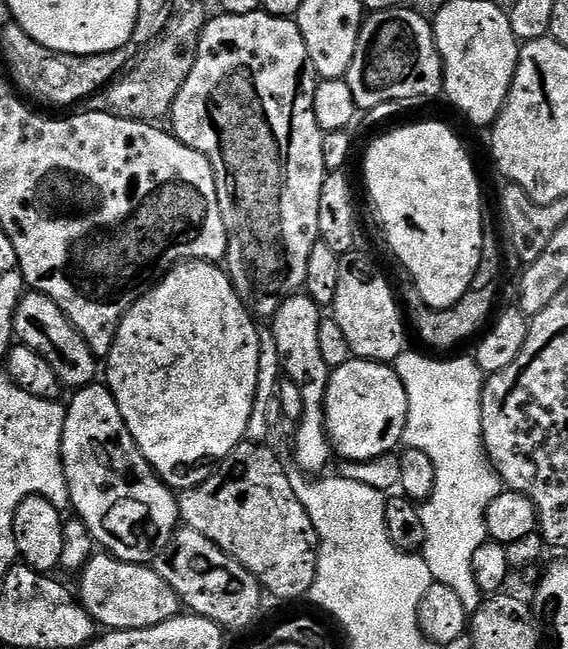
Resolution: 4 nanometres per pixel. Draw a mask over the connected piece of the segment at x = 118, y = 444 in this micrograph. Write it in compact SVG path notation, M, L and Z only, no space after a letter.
M92 384L89 388L81 387L75 393L77 396L66 404L62 434L62 458L68 483L66 496L67 499L72 499L72 504L76 507L75 515L86 518L89 532L93 534L99 534L100 531L109 532L120 543L114 549L116 559L129 560L132 563L144 562L149 559L147 556L151 552L169 547L181 523L178 496L160 481L163 479L156 469L141 454L132 436L129 421L121 409L120 401L112 395L111 388L100 384Z

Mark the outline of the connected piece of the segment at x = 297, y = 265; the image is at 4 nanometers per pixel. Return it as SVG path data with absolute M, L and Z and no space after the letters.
M263 10L250 12L248 14L216 14L216 17L209 19L204 25L204 31L200 33L200 46L196 50L196 61L192 63L190 74L180 90L178 96L174 98L174 106L170 113L171 127L174 134L186 146L198 150L201 154L208 157L212 168L217 174L218 183L216 189L220 195L220 211L224 213L223 227L228 228L232 235L232 252L245 264L246 272L250 277L251 283L258 286L266 295L260 300L260 308L268 314L275 313L278 307L279 298L287 298L299 293L308 283L308 267L310 266L310 254L314 246L321 239L319 230L319 203L321 201L322 186L326 177L324 167L324 137L318 126L318 118L314 114L314 94L318 77L308 60L306 42L300 33L300 27L295 19L286 16L272 16Z

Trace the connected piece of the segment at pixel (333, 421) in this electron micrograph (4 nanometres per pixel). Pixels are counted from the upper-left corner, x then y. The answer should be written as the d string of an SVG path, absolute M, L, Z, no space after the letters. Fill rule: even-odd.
M371 358L356 359L349 359L338 370L339 375L344 375L344 385L326 404L328 435L337 445L348 444L363 428L368 432L380 428L380 452L395 453L395 448L405 439L404 427L408 421L406 386L391 363Z

